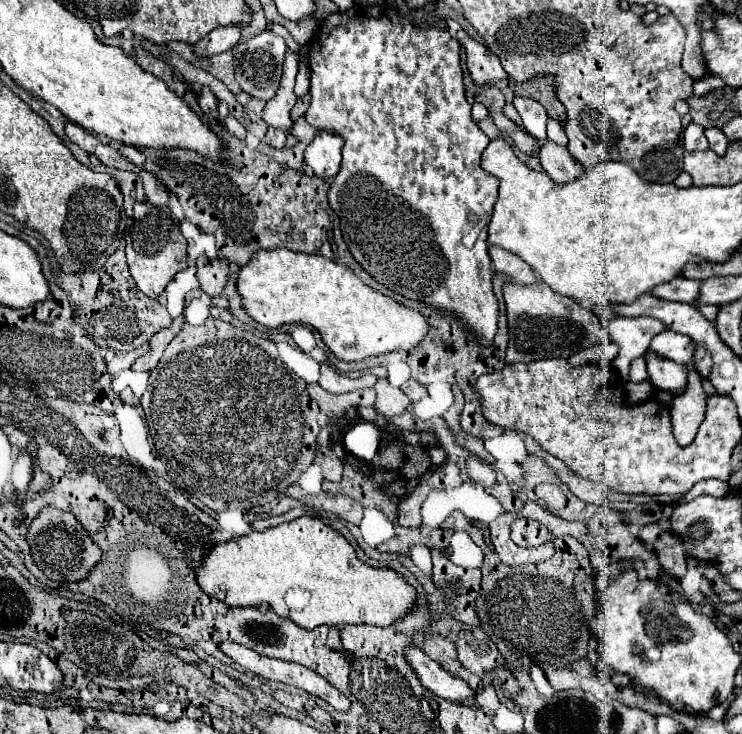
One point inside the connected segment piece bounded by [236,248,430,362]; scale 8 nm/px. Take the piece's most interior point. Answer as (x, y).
(279, 286)

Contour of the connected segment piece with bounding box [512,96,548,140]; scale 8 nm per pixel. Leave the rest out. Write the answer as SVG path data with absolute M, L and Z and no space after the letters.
M522 96L514 98L512 104L518 110L524 128L532 136L536 136L538 140L546 140L546 120L548 120L548 116L546 116L544 106L534 98L522 98Z

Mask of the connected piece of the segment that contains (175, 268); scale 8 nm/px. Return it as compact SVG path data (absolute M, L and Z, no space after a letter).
M148 202L134 204L134 222L128 228L126 240L126 256L130 274L136 286L150 298L158 298L160 292L170 284L170 280L184 270L186 264L186 240L180 232L178 220L172 216L168 206L152 206Z

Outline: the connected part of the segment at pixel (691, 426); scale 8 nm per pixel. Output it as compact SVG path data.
M688 366L688 378L684 390L674 396L670 402L670 416L672 416L672 426L674 426L674 438L680 446L692 444L698 426L704 416L704 388L700 382L700 374L696 374L694 366Z

